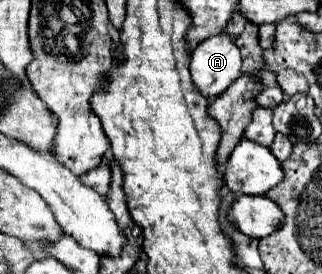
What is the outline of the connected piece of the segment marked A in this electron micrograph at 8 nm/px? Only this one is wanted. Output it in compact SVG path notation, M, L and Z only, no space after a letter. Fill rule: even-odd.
M225 30L197 44L191 56L191 76L207 98L219 96L241 76L239 48Z

